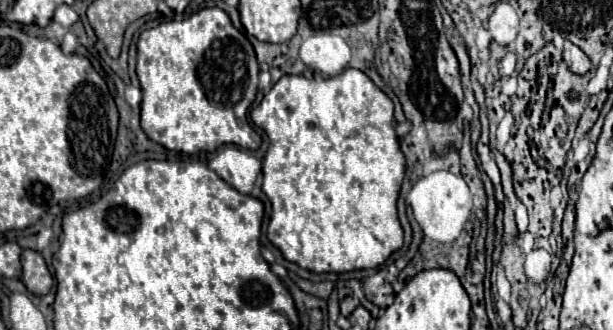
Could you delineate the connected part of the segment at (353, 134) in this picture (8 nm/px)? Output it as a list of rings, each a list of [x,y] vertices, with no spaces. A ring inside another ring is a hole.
[[[346,69],[330,79],[306,79],[284,75],[262,103],[252,109],[250,119],[264,129],[270,147],[262,161],[262,191],[272,203],[268,239],[282,255],[314,273],[346,273],[374,269],[402,247],[404,233],[396,213],[396,201],[406,171],[404,153],[394,133],[394,105],[368,75]]]

